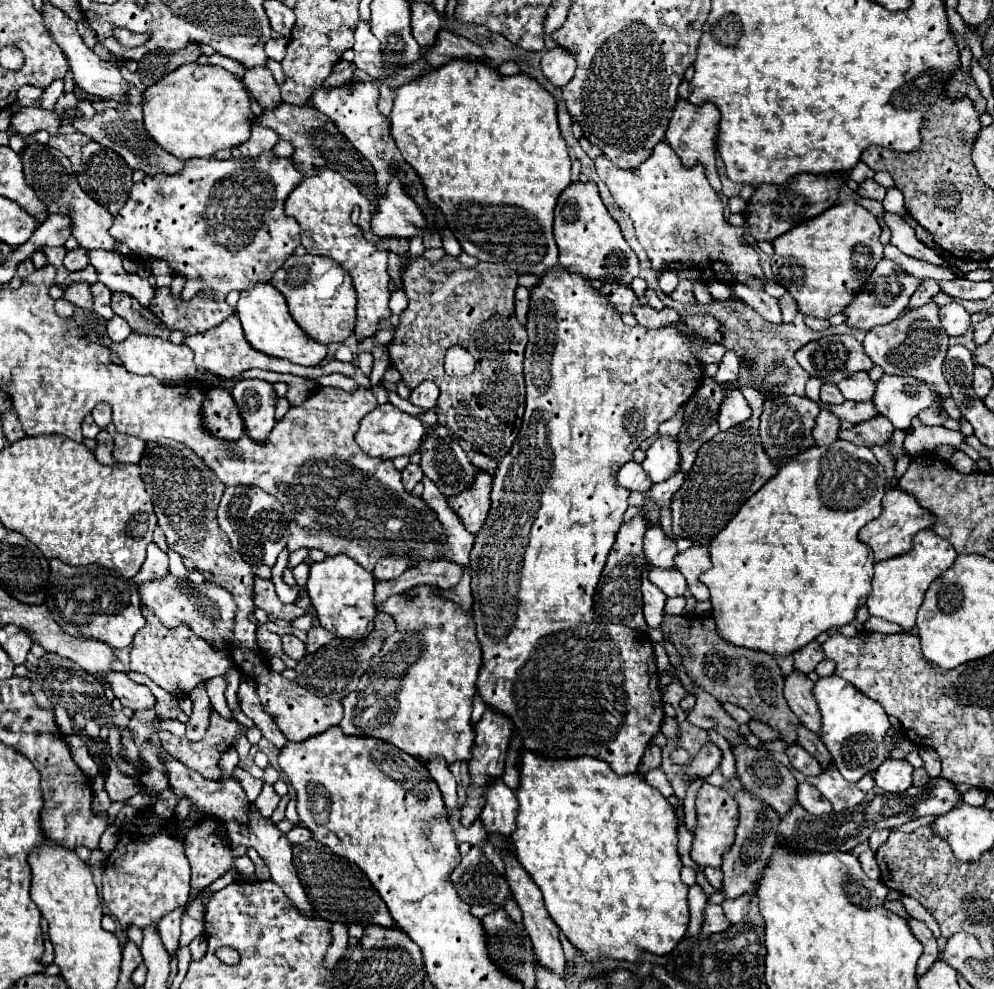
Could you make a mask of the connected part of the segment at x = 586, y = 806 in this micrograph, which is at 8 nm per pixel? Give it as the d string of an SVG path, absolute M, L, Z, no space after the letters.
M524 749L522 751L522 763L520 763L520 785L514 789L516 799L518 799L518 819L516 819L516 829L510 835L510 841L514 845L514 853L518 855L518 861L522 867L536 879L542 895L544 895L544 905L554 919L554 923L562 929L562 933L568 937L568 941L578 947L586 961L596 963L602 957L612 957L612 959L626 959L626 961L640 961L642 951L650 951L656 955L666 955L670 953L678 941L686 935L688 929L688 885L682 883L680 879L680 869L682 861L676 853L678 837L676 837L676 813L668 799L650 783L646 783L644 777L638 773L630 775L614 775L612 767L602 761L594 759L588 755L574 757L574 759L548 759L544 755L538 755L534 751Z

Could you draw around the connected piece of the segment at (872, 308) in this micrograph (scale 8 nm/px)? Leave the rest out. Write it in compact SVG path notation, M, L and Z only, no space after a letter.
M882 259L874 273L870 275L870 279L864 283L864 287L854 293L854 299L850 305L844 307L844 317L846 317L846 325L850 329L862 329L862 331L870 331L872 327L876 325L884 325L884 323L890 323L892 319L896 319L904 307L908 305L912 293L916 291L916 287L920 285L920 279L914 279L910 275L906 275L896 263L888 261L888 259Z

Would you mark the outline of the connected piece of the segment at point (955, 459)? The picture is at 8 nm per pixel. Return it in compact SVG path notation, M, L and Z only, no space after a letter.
M954 451L948 461L956 471L962 471L962 473L974 473L978 469L976 461L972 461L964 451Z

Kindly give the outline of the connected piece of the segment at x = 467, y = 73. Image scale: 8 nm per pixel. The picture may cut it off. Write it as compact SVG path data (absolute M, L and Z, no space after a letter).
M450 59L446 65L426 71L424 75L416 77L410 83L404 83L396 91L396 99L390 113L392 123L392 137L396 141L396 147L400 149L406 163L420 175L426 197L440 207L440 211L446 215L446 221L450 225L450 231L462 245L462 249L476 257L478 261L490 261L490 263L506 263L506 267L514 267L516 273L532 273L532 275L544 275L558 263L558 247L554 243L552 235L552 219L554 219L554 207L558 201L558 195L572 183L570 179L570 157L566 153L566 141L560 135L560 125L556 117L556 101L554 97L530 75L516 73L516 75L500 75L500 71L490 65L488 61L470 61L470 59Z

